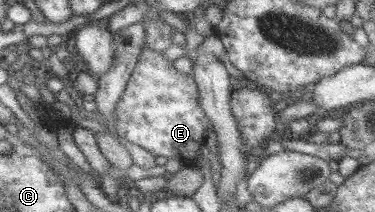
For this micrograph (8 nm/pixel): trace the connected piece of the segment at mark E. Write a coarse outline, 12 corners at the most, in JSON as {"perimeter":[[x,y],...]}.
{"perimeter":[[147,43],[116,131],[155,156],[199,164],[214,127],[193,73]]}

